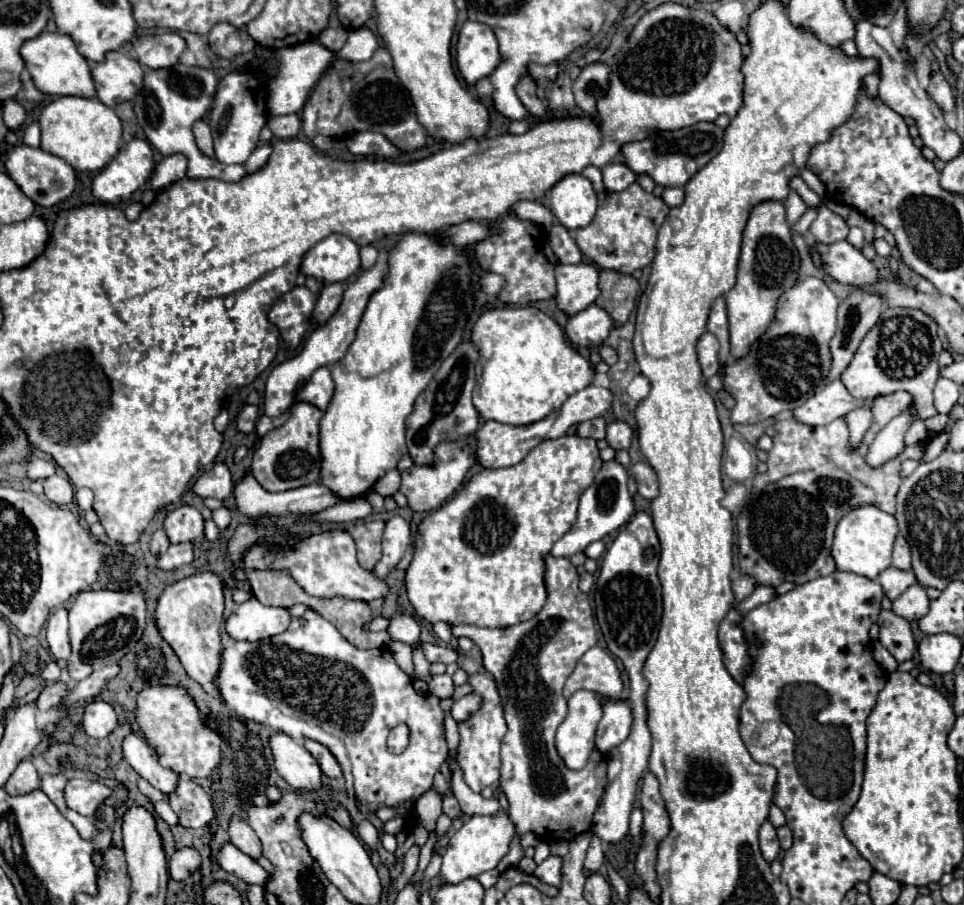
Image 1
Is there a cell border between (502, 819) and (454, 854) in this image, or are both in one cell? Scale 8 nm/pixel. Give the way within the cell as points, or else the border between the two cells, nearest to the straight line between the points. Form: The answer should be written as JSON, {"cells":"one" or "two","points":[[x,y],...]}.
{"cells":"one","points":[[480,843]]}

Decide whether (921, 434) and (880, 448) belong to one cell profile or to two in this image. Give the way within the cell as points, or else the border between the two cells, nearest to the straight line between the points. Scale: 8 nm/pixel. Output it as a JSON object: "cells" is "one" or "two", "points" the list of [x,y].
{"cells":"two","points":[[906,446],[904,442],[905,434],[907,433],[909,427],[911,427],[911,424],[920,416]]}

